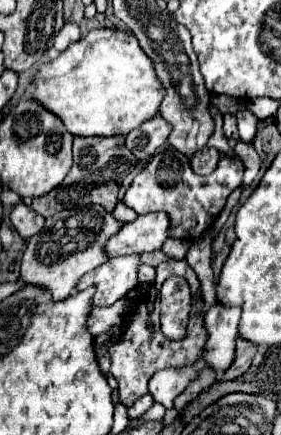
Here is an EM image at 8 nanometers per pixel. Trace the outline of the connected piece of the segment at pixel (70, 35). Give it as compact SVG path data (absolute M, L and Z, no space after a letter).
M66 23L66 25L62 27L62 31L56 35L54 47L56 47L58 51L64 51L64 49L68 49L70 43L74 43L74 41L78 41L78 39L80 39L80 27L74 25L74 23Z

